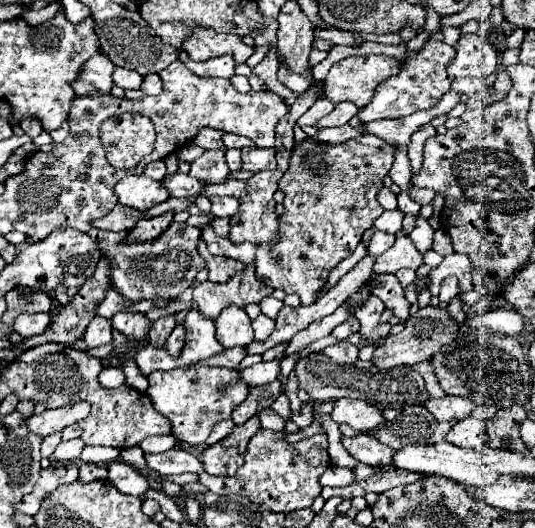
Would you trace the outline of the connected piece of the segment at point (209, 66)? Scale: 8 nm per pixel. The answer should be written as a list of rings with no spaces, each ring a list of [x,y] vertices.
[[[183,50],[179,52],[179,60],[197,76],[219,76],[219,78],[231,78],[235,74],[235,60],[233,56],[217,56],[209,62],[195,62],[191,60]]]

